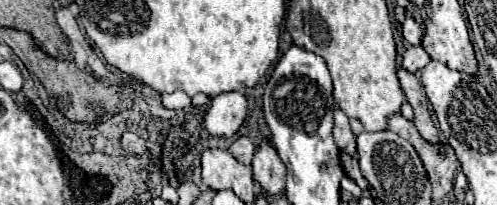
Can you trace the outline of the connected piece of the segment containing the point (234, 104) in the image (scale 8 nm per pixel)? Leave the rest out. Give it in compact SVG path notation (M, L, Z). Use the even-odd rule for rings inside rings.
M240 91L220 93L210 101L210 107L204 117L204 127L210 135L232 137L246 119L248 103Z

